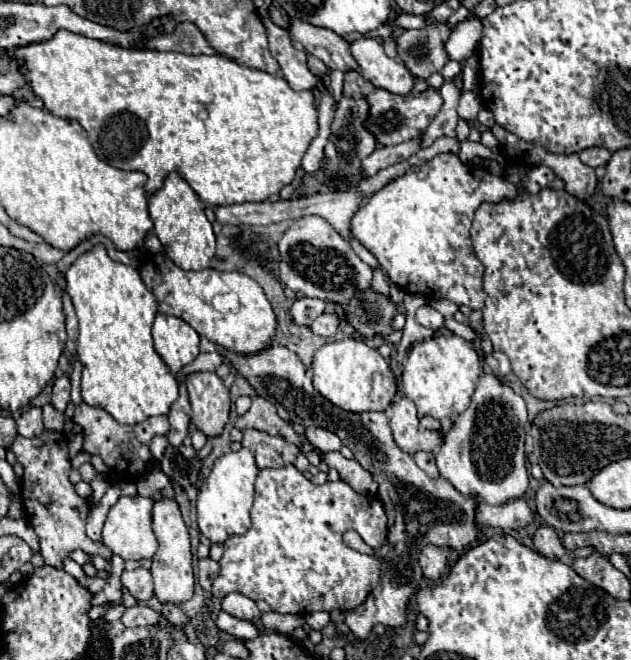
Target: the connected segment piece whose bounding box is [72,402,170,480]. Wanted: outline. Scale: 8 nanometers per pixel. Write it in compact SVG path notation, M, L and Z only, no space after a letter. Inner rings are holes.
M86 402L76 406L72 420L80 424L80 428L84 430L84 452L102 456L102 460L112 468L112 472L126 472L128 480L138 480L140 476L146 474L150 458L152 458L150 448L148 448L152 436L168 434L170 430L166 416L146 418L140 424L120 424L114 418L110 418L110 414L106 414L102 408L88 406Z

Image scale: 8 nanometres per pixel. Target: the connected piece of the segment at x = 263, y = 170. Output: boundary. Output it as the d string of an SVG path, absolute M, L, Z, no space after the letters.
M58 30L50 40L38 42L38 44L28 44L24 48L18 48L10 54L10 60L18 64L22 70L28 86L32 92L42 98L44 108L52 112L54 116L60 118L74 118L82 124L82 128L88 132L90 144L94 146L94 152L98 154L100 160L108 162L114 168L120 170L140 170L148 176L148 182L144 190L148 194L154 194L156 190L162 188L162 182L170 172L178 172L190 186L192 190L200 196L200 200L208 206L226 206L226 204L242 204L242 202L262 202L270 198L270 194L278 194L282 186L290 184L294 180L294 172L300 166L300 160L304 152L308 150L310 142L318 134L318 112L314 106L314 94L312 92L294 92L284 78L276 78L268 72L254 70L240 66L232 60L226 60L222 56L188 56L180 52L158 52L158 50L146 50L146 48L120 48L102 40L92 40L68 30Z

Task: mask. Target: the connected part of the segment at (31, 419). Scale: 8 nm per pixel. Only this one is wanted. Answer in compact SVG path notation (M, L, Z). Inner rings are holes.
M32 406L28 410L24 410L20 414L20 418L16 420L18 426L18 434L24 438L36 438L38 434L44 432L44 424L42 424L42 410Z

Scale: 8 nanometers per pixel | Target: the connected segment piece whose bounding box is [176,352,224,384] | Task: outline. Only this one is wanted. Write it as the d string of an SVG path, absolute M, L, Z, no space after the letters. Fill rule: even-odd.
M200 352L190 364L186 364L186 366L176 374L176 378L178 378L178 382L182 384L182 380L184 380L186 374L190 374L190 372L214 372L222 362L224 362L224 358L222 358L220 352L210 352L210 354L202 354L202 352Z

